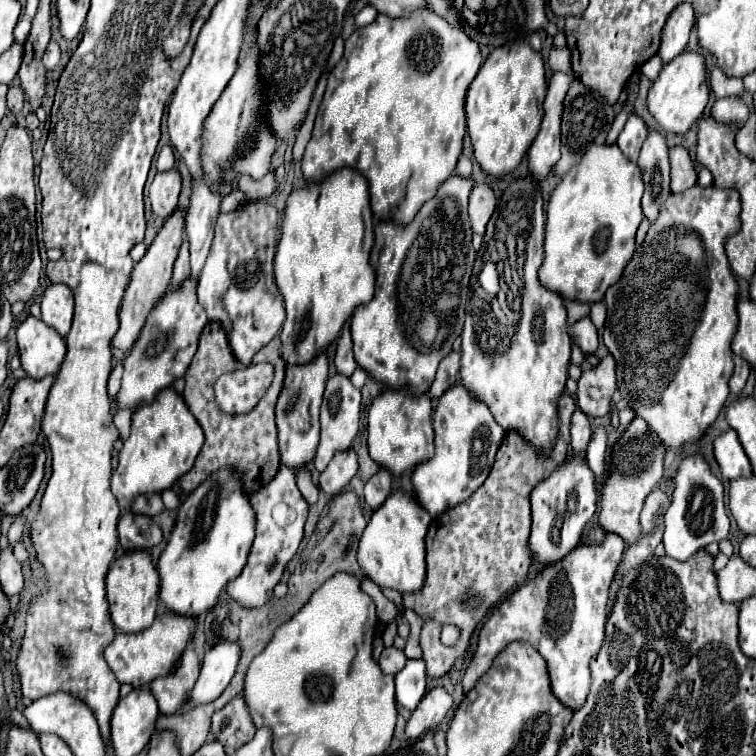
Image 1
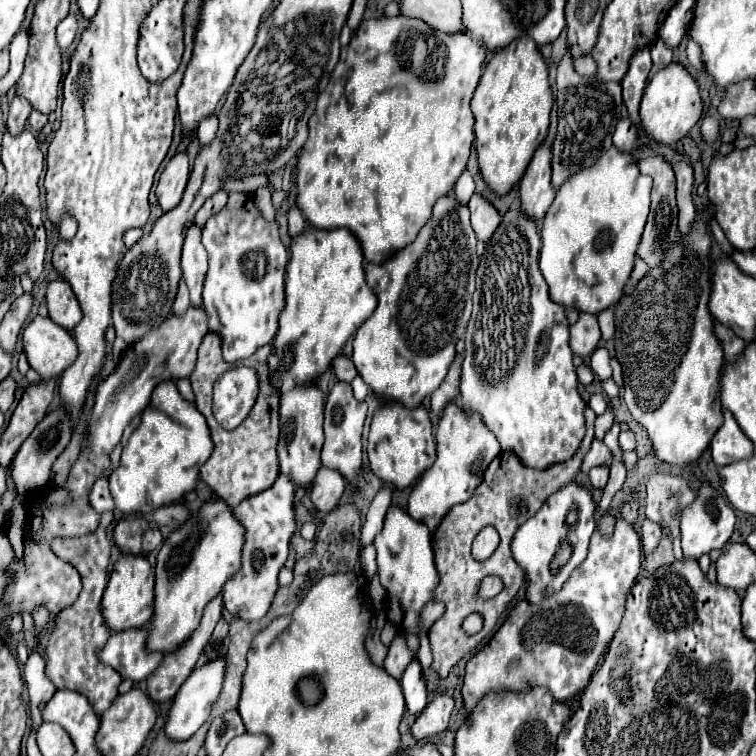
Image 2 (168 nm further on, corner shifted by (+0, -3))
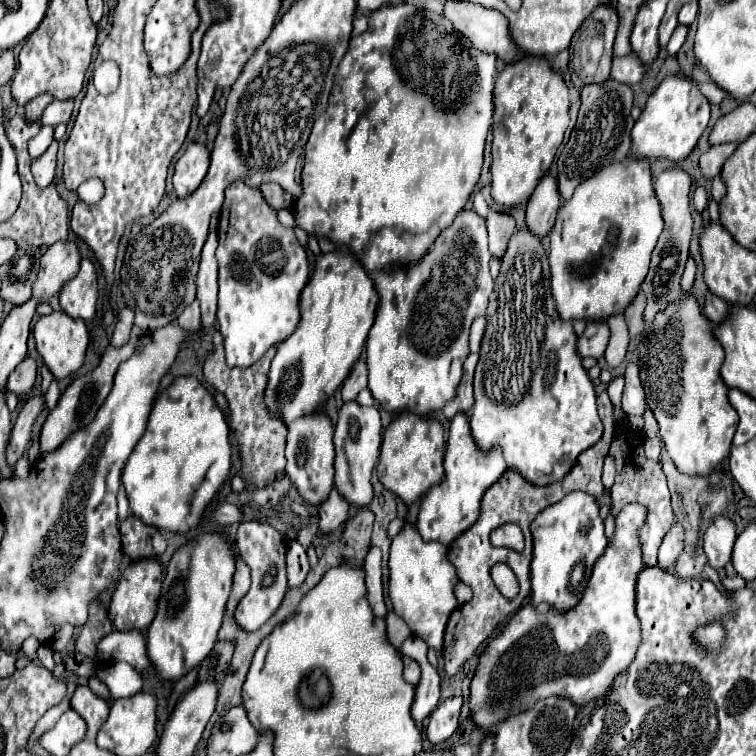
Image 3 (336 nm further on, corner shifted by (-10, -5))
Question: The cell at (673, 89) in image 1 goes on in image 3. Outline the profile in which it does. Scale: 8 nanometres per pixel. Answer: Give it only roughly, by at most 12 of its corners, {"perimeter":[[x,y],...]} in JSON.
{"perimeter":[[666,76],[630,136],[634,158],[682,162],[710,104]]}

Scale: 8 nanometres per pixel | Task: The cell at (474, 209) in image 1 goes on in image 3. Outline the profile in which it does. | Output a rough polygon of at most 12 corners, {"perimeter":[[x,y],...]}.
{"perimeter":[[490,210],[486,224],[490,252],[502,260],[516,222],[510,214]]}

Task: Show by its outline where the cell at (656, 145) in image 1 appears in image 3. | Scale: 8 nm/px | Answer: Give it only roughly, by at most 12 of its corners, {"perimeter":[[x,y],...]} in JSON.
{"perimeter":[[664,170],[664,232],[642,290],[644,320],[680,298],[692,236],[690,176]]}

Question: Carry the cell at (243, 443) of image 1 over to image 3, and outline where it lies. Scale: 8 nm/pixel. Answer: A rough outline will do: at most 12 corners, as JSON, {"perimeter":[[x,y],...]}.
{"perimeter":[[218,330],[204,380],[230,402],[250,488],[286,466],[286,430],[264,408],[276,348],[252,368],[226,364]]}

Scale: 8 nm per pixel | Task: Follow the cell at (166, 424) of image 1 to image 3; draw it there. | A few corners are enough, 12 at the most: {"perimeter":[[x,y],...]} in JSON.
{"perimeter":[[196,376],[156,396],[122,470],[132,514],[180,532],[228,422]]}

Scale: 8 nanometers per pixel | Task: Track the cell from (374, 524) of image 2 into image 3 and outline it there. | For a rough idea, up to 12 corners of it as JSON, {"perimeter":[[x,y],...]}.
{"perimeter":[[370,548],[364,572],[376,616],[388,614],[382,586],[382,552]]}

